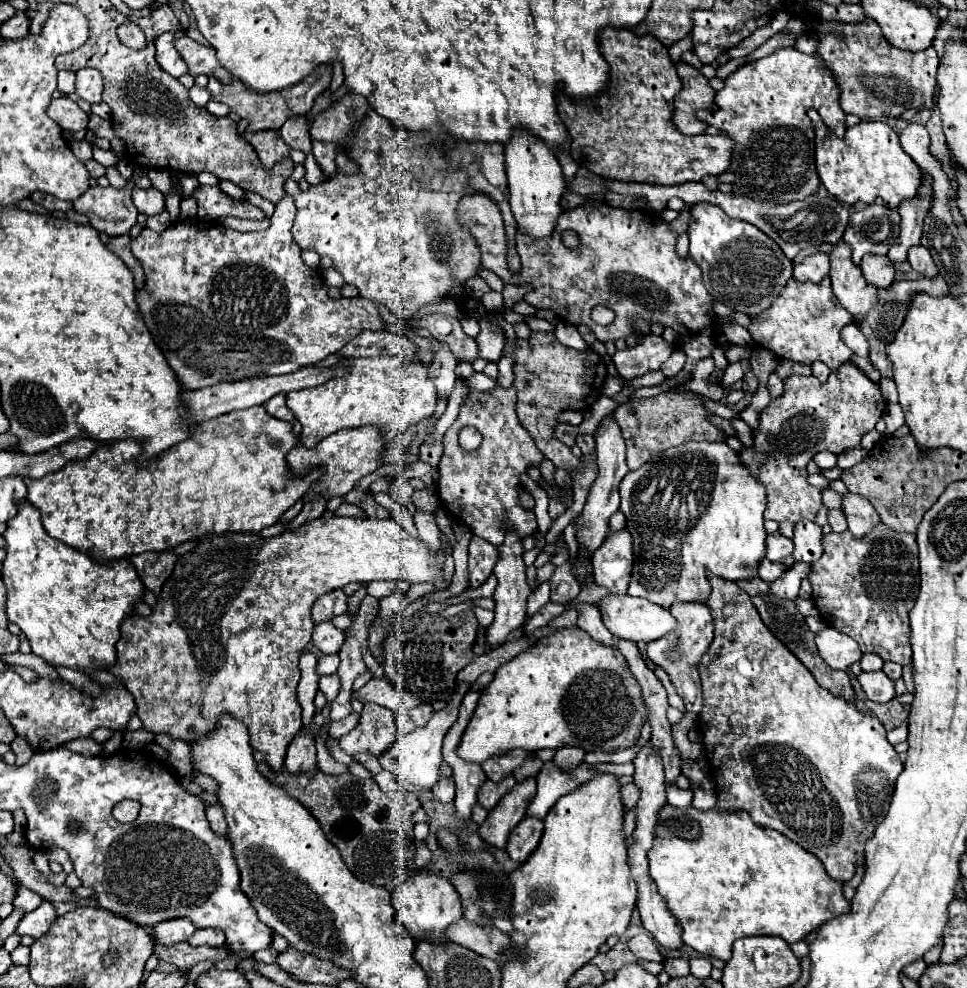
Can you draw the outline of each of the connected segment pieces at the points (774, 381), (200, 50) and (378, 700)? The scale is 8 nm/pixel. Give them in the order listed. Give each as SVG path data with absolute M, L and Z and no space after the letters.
M773 372L771 376L769 376L769 380L767 380L767 390L769 390L769 394L775 398L775 396L781 396L783 394L783 380Z
M185 36L181 40L175 40L175 48L181 54L181 58L187 62L191 76L205 74L205 76L215 76L217 80L221 80L221 84L231 82L231 74L219 64L211 46L201 46L189 36Z
M371 678L363 688L359 688L357 692L353 692L353 696L357 700L361 700L363 704L365 702L375 702L375 704L391 708L393 712L411 710L413 706L419 704L413 696L395 690L385 678Z

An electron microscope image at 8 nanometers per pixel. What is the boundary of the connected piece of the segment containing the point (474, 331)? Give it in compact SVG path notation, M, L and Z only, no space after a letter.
M463 317L460 320L463 331L472 338L475 338L480 332L479 322L472 317Z

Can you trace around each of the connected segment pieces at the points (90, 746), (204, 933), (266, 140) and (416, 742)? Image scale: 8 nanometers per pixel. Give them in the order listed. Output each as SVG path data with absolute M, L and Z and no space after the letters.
M77 738L77 740L65 742L65 748L69 748L71 752L77 752L77 754L83 754L83 756L97 756L103 746L91 738Z
M213 928L197 930L187 942L193 944L193 946L223 946L225 934L221 930L213 930Z
M275 130L245 134L245 140L255 148L265 170L271 170L277 162L283 160L283 156L289 156L289 146L281 140L281 136Z
M465 686L457 688L453 700L449 702L449 706L447 706L445 710L435 712L433 718L431 718L425 726L421 726L421 728L417 728L415 732L411 732L411 734L401 736L401 738L395 740L393 748L387 752L387 758L389 758L389 760L385 760L385 766L391 768L391 772L397 776L397 780L399 780L401 784L407 782L407 784L415 786L417 790L431 790L431 788L437 784L437 780L439 780L439 776L441 776L441 774L439 774L439 768L441 768L441 764L443 764L441 744L443 744L443 738L445 738L447 730L449 730L451 724L457 720L459 704L461 704L463 694L465 694L467 690L469 690L469 688L465 688Z

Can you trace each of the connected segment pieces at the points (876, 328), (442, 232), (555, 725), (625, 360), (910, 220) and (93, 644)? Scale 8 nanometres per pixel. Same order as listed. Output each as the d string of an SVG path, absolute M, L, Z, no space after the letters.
M935 276L935 278L921 278L921 280L901 280L901 282L895 282L891 284L889 288L883 288L879 292L879 304L875 310L871 310L863 322L859 324L861 332L865 334L865 338L869 340L869 358L871 358L871 364L881 372L883 378L893 378L893 368L891 368L891 360L887 356L887 342L885 340L891 340L893 338L893 332L899 330L903 318L905 318L905 312L907 312L907 306L909 306L909 298L913 292L927 292L927 294L933 294L933 296L943 296L949 292L949 286L947 282L941 278L941 276Z
M371 108L355 140L357 142L353 144L349 156L359 164L357 176L347 176L339 170L335 178L311 186L307 192L301 192L297 182L287 180L285 192L293 196L297 206L297 216L291 228L295 244L299 244L301 250L315 250L319 256L329 256L335 264L335 270L343 274L347 284L353 284L359 290L359 296L385 304L395 316L415 318L421 314L423 306L445 302L447 300L445 296L455 294L455 286L463 286L467 278L477 276L481 266L479 246L469 236L469 232L455 222L457 202L469 192L491 194L491 198L499 204L509 236L507 264L512 272L520 270L521 261L515 246L517 228L507 202L507 174L501 144L451 142L449 144L451 170L435 172L425 152L425 146L433 142L433 136L413 134L395 128L391 120L385 120Z
M563 628L541 638L535 646L515 656L511 662L495 670L495 678L485 686L479 704L463 732L457 746L457 756L465 762L483 764L493 756L503 756L515 748L537 752L543 748L577 746L585 752L615 752L637 742L643 724L647 722L647 708L641 698L641 688L619 650L593 642L581 628Z
M649 334L637 346L617 350L613 362L617 366L617 372L625 380L633 380L651 370L659 370L659 366L671 356L671 352L671 344L667 344L661 336Z
M929 176L923 180L917 196L913 200L905 200L901 202L901 206L897 208L901 214L901 236L895 240L893 248L889 248L887 256L893 264L897 262L907 262L907 250L911 246L917 246L921 240L921 224L925 218L925 212L931 206L931 184L929 184Z
M27 500L19 504L17 516L7 522L3 538L7 540L7 558L3 560L1 576L7 584L7 616L27 636L33 654L53 666L73 668L83 674L111 668L117 660L115 644L119 640L119 624L135 612L135 606L143 602L145 592L141 588L141 580L137 580L137 572L133 572L133 566L127 564L129 560L121 558L101 566L93 562L89 554L57 542L45 532L39 512Z

